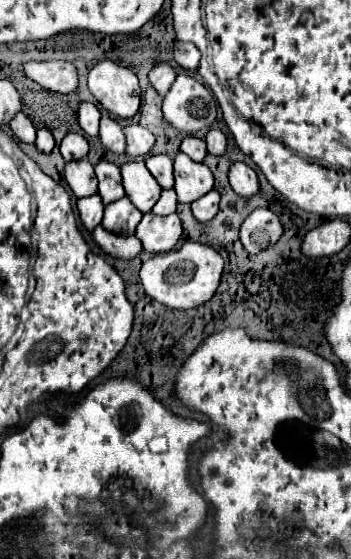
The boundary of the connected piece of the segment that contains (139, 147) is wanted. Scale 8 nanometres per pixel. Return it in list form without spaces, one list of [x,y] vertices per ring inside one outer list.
[[[128,125],[128,127],[124,127],[124,133],[126,133],[126,143],[128,143],[126,153],[132,157],[148,155],[156,143],[154,133],[144,129],[142,125]]]

